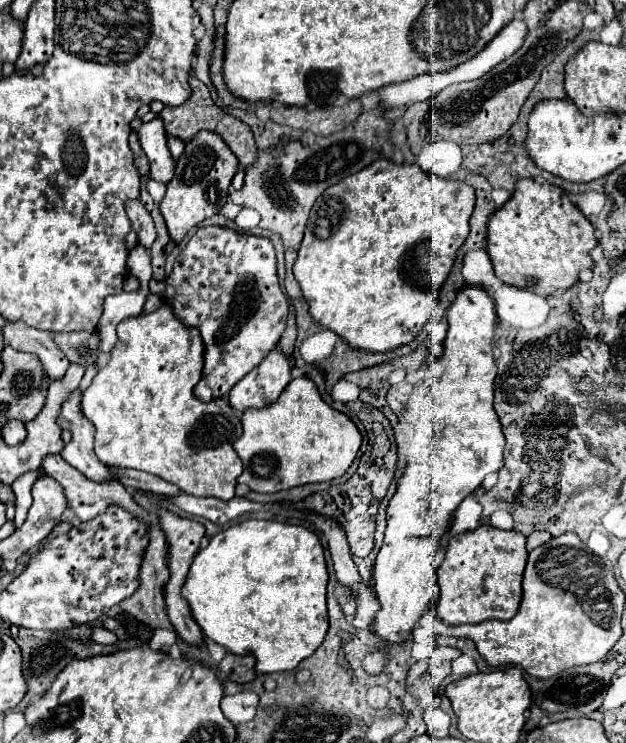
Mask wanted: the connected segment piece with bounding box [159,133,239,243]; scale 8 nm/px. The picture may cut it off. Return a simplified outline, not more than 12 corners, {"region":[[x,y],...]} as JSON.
{"region":[[199,133],[159,211],[175,243],[219,213],[237,157]]}

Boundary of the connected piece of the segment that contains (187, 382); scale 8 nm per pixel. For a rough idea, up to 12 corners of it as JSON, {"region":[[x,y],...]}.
{"region":[[121,321],[81,393],[95,455],[235,497],[241,421],[193,395],[199,329]]}

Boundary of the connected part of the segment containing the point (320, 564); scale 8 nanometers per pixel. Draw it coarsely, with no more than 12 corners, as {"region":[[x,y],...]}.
{"region":[[247,519],[181,587],[203,633],[255,671],[321,645],[319,537]]}

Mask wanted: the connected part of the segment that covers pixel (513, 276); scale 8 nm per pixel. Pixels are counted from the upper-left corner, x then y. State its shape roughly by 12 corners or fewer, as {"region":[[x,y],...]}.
{"region":[[519,179],[487,223],[495,275],[549,297],[591,269],[565,191]]}

